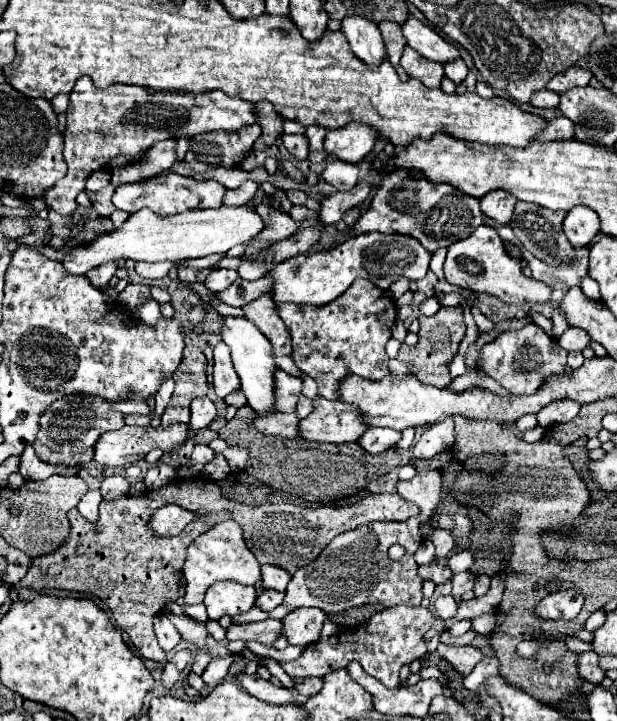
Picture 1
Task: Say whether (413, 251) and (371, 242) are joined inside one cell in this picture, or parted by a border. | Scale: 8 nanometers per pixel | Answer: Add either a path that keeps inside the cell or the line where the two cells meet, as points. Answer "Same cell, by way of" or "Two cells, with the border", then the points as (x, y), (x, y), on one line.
Same cell, by way of (390, 246)

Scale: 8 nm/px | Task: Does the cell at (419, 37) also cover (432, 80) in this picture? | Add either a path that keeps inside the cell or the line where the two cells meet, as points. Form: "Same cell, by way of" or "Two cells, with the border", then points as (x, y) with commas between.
Two cells, with the border (407, 44), (410, 47), (412, 47), (413, 50), (416, 50), (417, 54), (424, 56), (426, 59), (437, 61), (443, 64)

